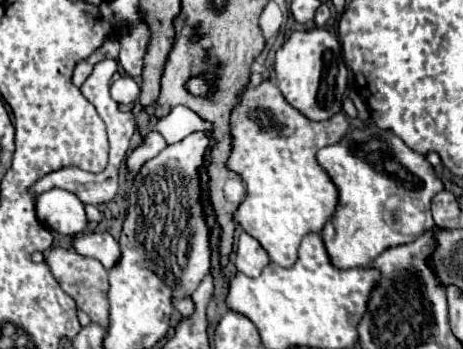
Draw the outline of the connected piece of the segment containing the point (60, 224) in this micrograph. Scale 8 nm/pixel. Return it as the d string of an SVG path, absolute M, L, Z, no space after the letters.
M50 189L36 199L36 213L42 225L62 235L78 235L86 229L82 201L66 189Z

